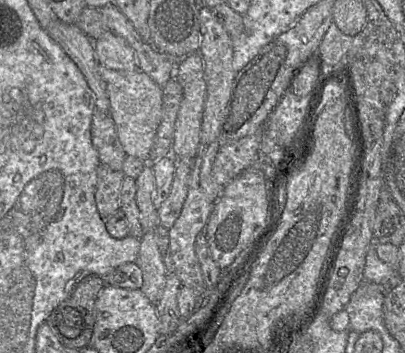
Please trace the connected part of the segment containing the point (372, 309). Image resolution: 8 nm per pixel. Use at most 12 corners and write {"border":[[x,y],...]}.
{"border":[[355,292],[345,308],[349,329],[381,336],[383,293]]}

